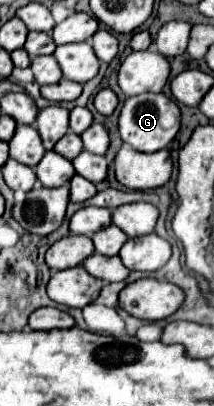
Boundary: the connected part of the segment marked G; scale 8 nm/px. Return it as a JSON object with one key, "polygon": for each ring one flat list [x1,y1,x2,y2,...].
{"polygon":[[140,93,128,97,118,115,118,131,122,137,121,149,136,149,142,153,156,153,164,149,180,129,178,105,162,93]]}

